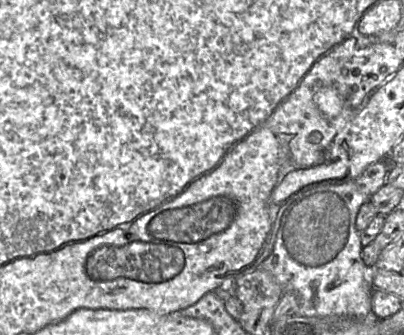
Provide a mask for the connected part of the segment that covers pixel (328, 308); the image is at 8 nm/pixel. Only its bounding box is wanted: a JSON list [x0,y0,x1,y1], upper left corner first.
[256,180,375,319]

